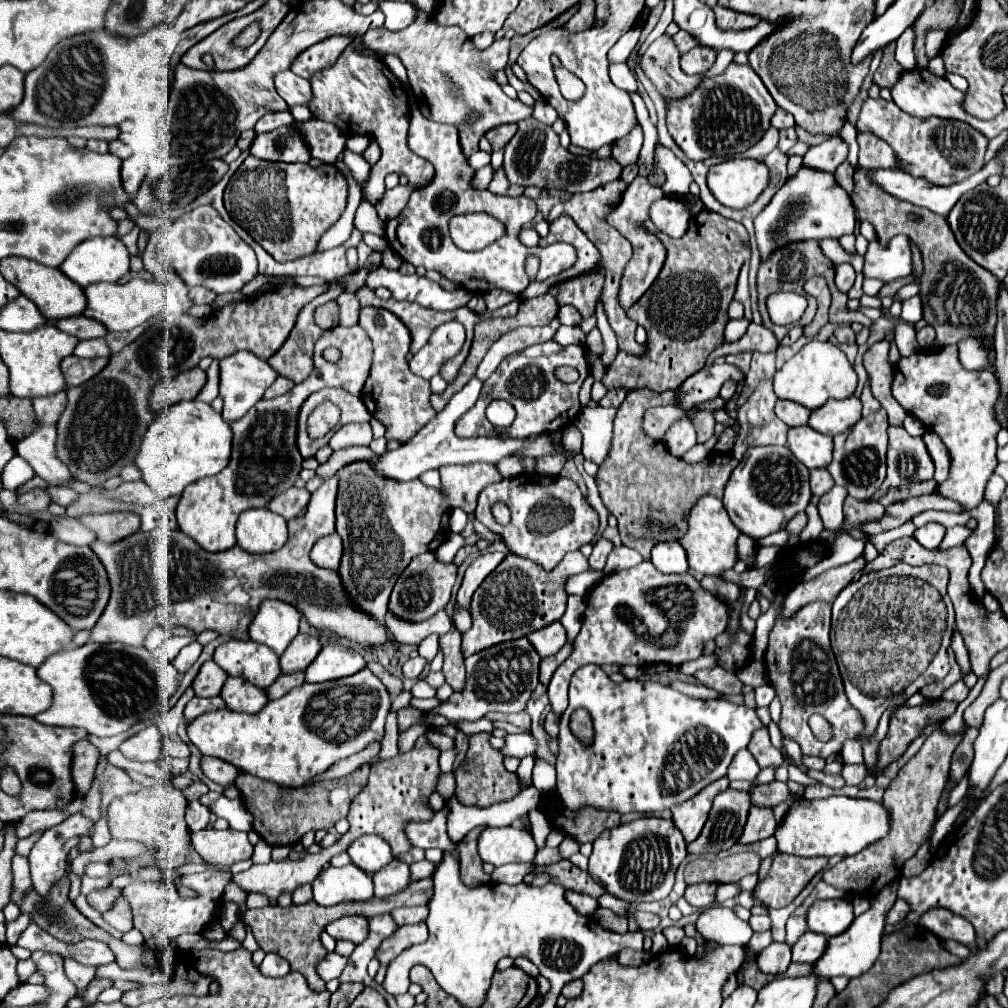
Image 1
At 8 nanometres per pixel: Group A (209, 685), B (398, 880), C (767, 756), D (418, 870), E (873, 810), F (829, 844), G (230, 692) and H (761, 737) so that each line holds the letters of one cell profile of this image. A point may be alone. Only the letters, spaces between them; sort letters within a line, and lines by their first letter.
A
B
C H
D
E F
G

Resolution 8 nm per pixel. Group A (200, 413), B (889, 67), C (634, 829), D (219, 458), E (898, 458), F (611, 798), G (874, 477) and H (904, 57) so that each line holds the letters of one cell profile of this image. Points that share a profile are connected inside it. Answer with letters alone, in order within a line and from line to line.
A D
B
C
E
F
G
H

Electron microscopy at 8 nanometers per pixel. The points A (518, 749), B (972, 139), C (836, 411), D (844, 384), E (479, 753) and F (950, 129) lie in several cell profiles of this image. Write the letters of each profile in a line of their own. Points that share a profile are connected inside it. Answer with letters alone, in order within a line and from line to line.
A
B F
C
D
E

